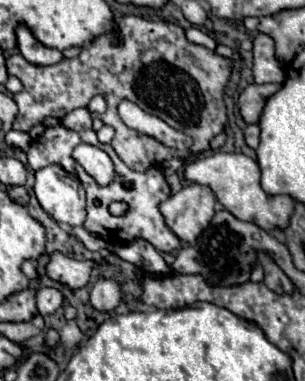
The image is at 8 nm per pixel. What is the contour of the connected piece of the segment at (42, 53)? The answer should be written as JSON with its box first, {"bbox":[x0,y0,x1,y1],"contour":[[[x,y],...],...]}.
{"bbox":[16,28,64,66],"contour":[[[18,28],[16,38],[18,38],[18,50],[20,50],[20,54],[30,64],[36,64],[36,66],[52,66],[52,64],[58,64],[64,58],[60,50],[42,46],[26,28]]]}

